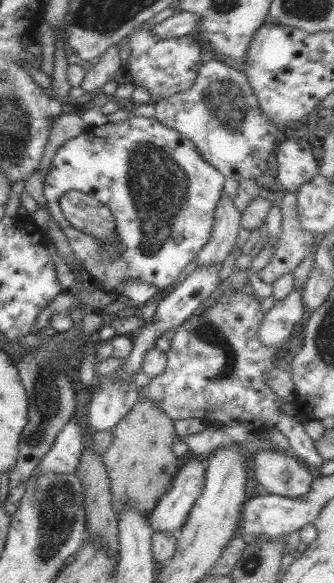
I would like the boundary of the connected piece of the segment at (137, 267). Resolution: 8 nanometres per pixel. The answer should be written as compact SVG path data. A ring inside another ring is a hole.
M134 116L116 123L89 125L82 134L66 140L56 151L43 178L43 195L54 222L66 235L73 255L91 276L91 283L103 291L114 291L127 278L137 278L165 289L181 275L188 263L208 242L214 224L217 200L224 190L225 176L201 157L193 142L173 128L160 124L154 117ZM69 190L91 194L115 216L121 251L113 260L99 258L100 239L75 229L61 211L59 198Z

